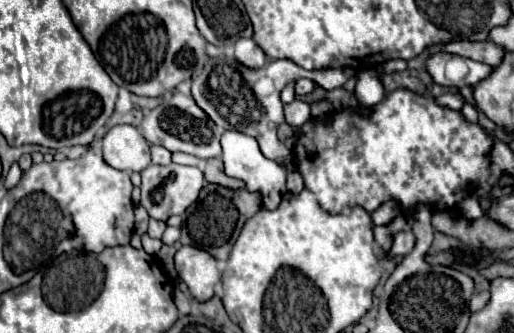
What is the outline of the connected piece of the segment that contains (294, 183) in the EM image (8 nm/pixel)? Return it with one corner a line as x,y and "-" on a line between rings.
293,171
288,174
286,179
287,192
298,194
304,189
304,182
302,176
298,171

